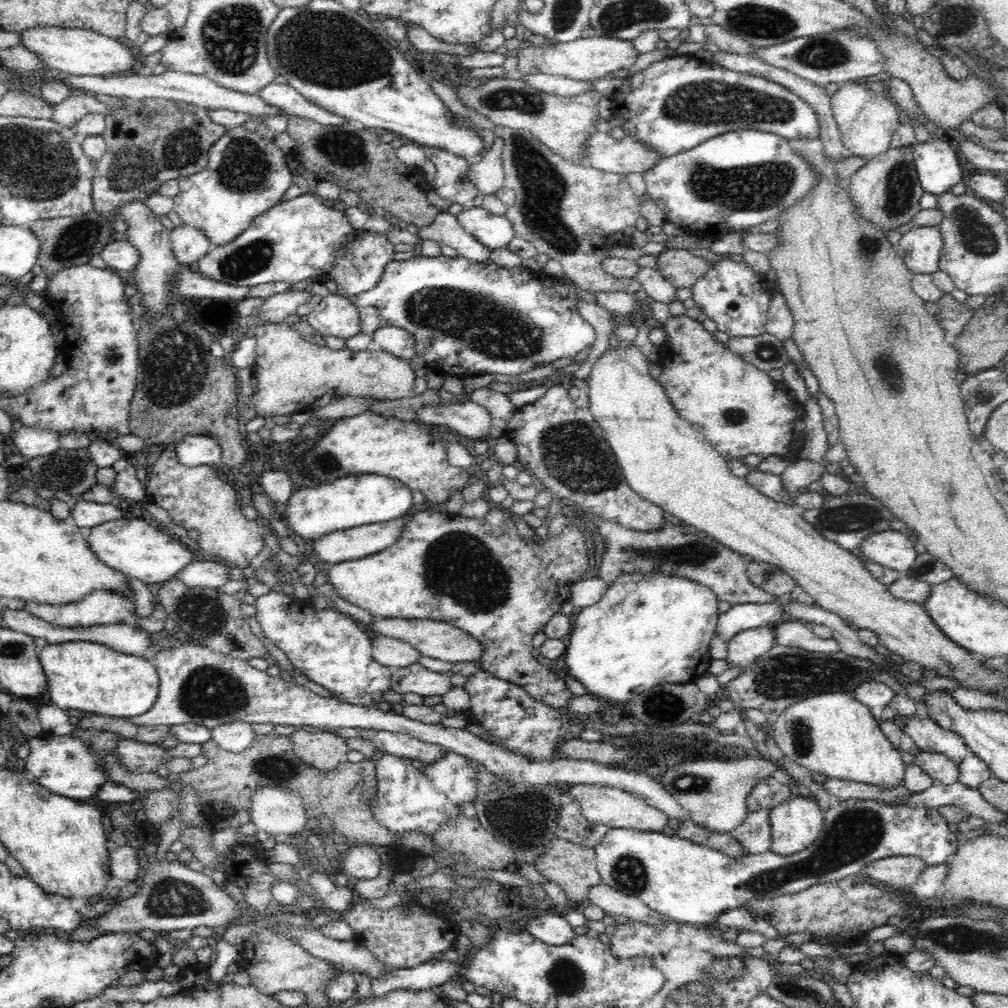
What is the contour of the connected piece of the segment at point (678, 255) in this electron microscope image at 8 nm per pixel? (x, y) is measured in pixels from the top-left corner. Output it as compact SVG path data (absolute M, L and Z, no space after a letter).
M667 247L666 249L658 257L657 268L676 288L691 289L711 267L710 262L693 256L690 250L674 250Z

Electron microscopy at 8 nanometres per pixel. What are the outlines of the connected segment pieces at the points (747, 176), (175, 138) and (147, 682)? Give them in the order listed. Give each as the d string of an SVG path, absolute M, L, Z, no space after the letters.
M761 130L725 132L705 140L692 150L662 157L653 169L643 173L647 186L645 194L664 211L667 222L678 224L683 229L682 232L690 236L704 232L712 236L713 240L723 233L778 219L782 210L808 197L820 178L820 171L804 155L792 149L787 138Z
M122 98L124 108L105 116L105 154L94 162L93 210L115 213L134 200L146 200L157 188L178 177L206 169L211 146L229 128L213 122L209 112L188 102L165 98Z
M77 639L46 645L40 662L49 682L49 701L64 710L81 710L123 719L146 714L158 698L156 665L143 656L124 654L97 642Z

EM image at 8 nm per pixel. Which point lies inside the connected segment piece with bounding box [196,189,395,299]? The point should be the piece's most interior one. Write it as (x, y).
(303, 236)

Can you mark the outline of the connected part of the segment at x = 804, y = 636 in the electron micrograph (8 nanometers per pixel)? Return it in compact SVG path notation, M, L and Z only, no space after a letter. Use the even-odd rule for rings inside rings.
M784 620L775 627L778 645L825 654L841 651L837 640L818 638L812 628L806 627L805 622Z

